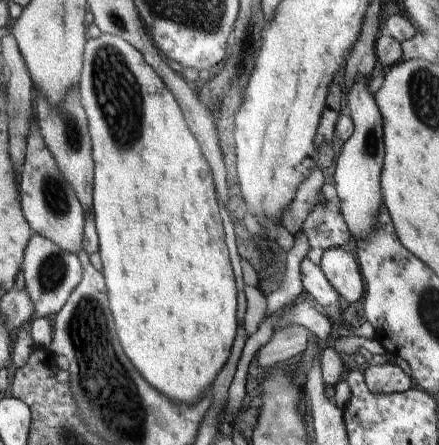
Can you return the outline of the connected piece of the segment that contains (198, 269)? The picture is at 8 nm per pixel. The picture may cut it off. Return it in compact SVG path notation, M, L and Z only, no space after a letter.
M102 34L98 38L90 38L84 44L84 56L82 56L82 72L78 78L78 88L80 88L80 106L86 112L86 126L88 126L88 138L92 142L92 160L94 160L94 184L92 184L92 212L94 212L94 226L98 234L98 256L102 262L102 276L106 284L106 294L110 302L110 312L114 318L118 342L122 346L122 352L134 364L138 374L152 384L162 396L176 404L190 404L212 380L216 378L218 370L224 366L230 346L236 336L236 312L238 312L238 300L236 300L236 288L234 288L234 278L230 272L230 262L222 238L222 222L220 222L220 212L216 204L216 188L214 188L214 178L210 172L210 166L206 158L202 156L202 150L196 142L196 138L190 134L184 116L166 88L166 84L160 80L160 76L152 70L152 66L146 64L144 56L132 48L126 40L120 36L112 34Z

